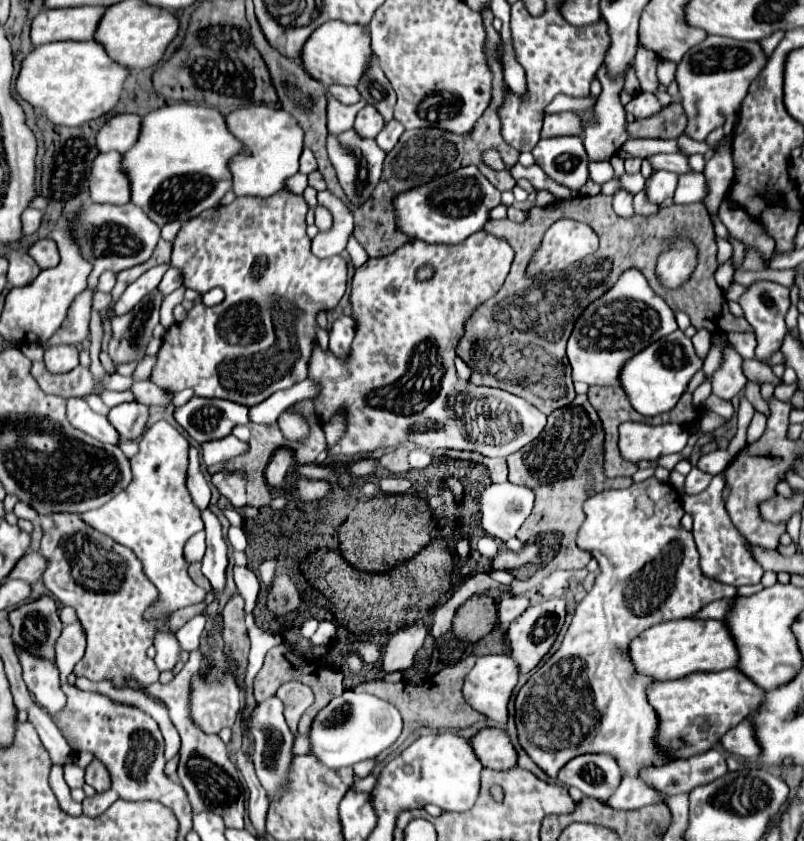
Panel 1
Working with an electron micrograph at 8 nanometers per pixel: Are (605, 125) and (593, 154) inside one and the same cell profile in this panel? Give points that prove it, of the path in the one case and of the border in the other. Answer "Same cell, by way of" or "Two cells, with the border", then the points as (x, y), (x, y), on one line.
Same cell, by way of (592, 139)

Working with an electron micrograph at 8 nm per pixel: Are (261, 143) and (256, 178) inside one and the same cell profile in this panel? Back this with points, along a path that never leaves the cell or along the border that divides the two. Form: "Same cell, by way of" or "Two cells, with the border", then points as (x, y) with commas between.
Same cell, by way of (253, 175)

